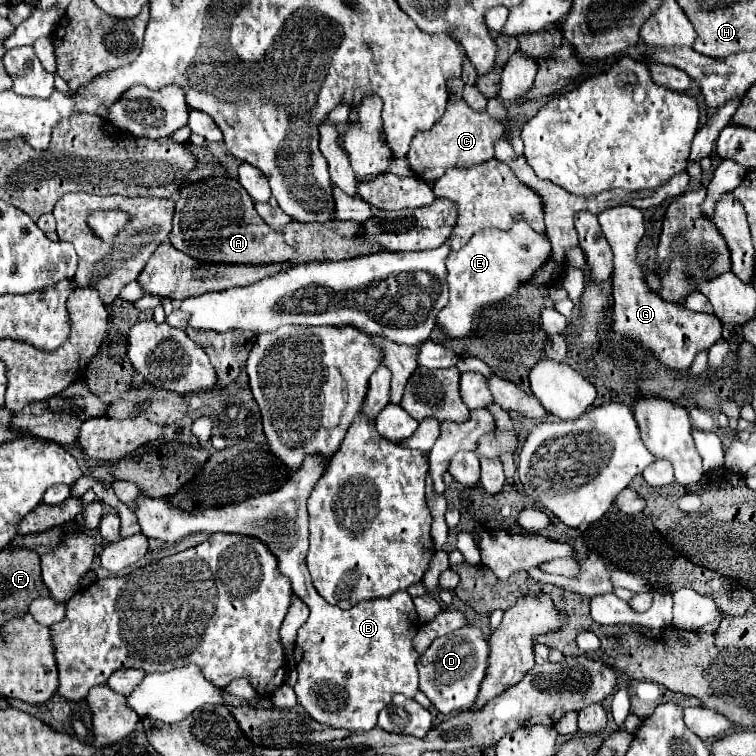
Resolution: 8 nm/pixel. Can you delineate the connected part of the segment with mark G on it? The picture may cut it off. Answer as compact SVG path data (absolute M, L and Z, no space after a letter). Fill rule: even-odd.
M615 206L607 208L599 214L599 224L603 234L615 254L615 274L613 274L613 330L615 338L637 340L639 344L653 350L653 354L669 368L669 370L687 370L695 356L711 348L721 338L721 320L711 314L691 312L683 306L671 304L661 300L653 290L647 288L643 282L643 274L639 264L635 262L635 248L641 240L645 226L643 226L643 212L633 206Z

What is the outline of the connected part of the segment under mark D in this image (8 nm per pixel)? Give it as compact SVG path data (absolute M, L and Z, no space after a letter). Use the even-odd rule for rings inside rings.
M463 626L449 636L437 638L429 650L419 656L419 690L431 700L437 712L449 716L473 706L473 700L479 692L479 684L485 678L489 658L489 646L483 638L483 632L477 626Z

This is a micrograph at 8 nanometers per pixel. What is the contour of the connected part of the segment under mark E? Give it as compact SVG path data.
M519 220L511 230L485 230L477 232L469 244L461 250L453 250L447 258L447 284L449 284L449 304L437 316L437 324L451 336L463 338L471 332L471 322L477 310L501 302L511 296L519 284L527 282L531 274L541 268L541 264L551 256L551 244L545 234L537 234Z

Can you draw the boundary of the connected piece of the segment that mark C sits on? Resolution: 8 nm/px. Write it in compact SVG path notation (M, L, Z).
M451 100L447 104L443 118L437 122L437 126L433 126L433 130L429 130L429 132L419 132L413 138L407 160L417 178L433 184L453 166L471 168L471 166L491 160L493 158L493 142L497 138L501 138L503 132L505 132L503 124L499 120L495 120L493 116L471 110L463 100Z

